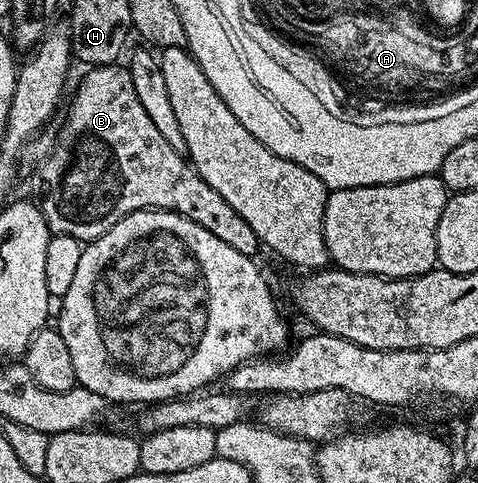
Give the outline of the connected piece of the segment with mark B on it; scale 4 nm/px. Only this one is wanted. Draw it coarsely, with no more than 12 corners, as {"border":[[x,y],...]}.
{"border":[[122,63],[86,69],[38,169],[57,236],[134,212],[205,226],[249,222],[145,114]]}

